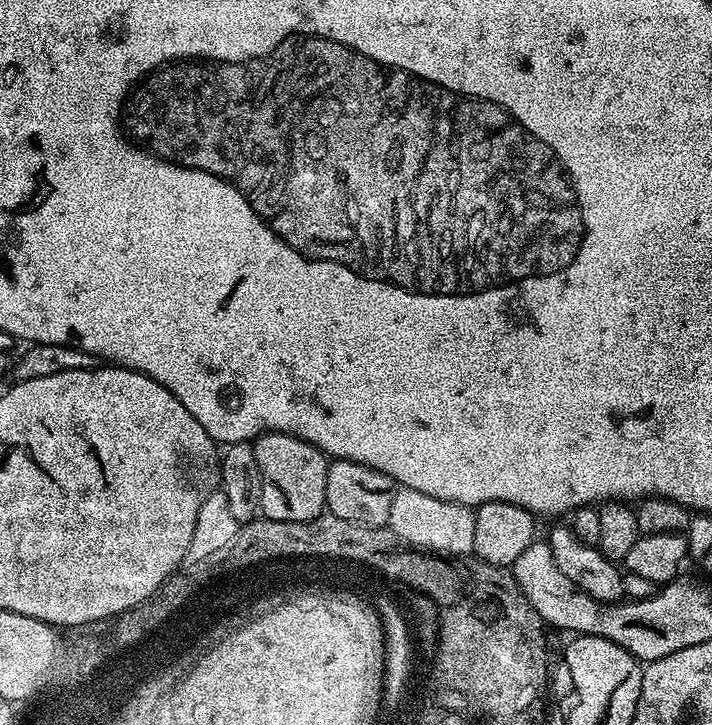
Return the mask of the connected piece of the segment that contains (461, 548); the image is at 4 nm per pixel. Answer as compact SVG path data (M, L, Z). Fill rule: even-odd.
M400 488L394 494L394 502L390 506L388 528L396 536L397 541L413 549L457 558L456 556L469 555L472 552L475 517L475 511L467 504L446 502L438 498L430 498L430 494L418 494L418 490Z

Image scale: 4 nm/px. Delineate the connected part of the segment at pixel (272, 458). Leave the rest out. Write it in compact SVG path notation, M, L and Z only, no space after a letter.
M264 432L252 444L262 474L260 512L267 519L304 523L317 519L326 508L326 470L330 460L310 442L285 432Z

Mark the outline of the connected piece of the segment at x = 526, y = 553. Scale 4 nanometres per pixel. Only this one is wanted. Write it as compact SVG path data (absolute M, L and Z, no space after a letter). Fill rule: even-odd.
M547 542L542 546L526 546L522 554L510 565L512 577L520 592L526 594L530 606L539 614L549 629L561 628L568 634L582 636L601 636L618 646L622 646L629 654L640 662L651 662L658 658L666 658L674 654L680 647L680 640L660 640L660 632L628 632L628 620L616 620L616 612L604 612L604 604L598 603L590 594L577 588L558 566L554 566L554 554Z

